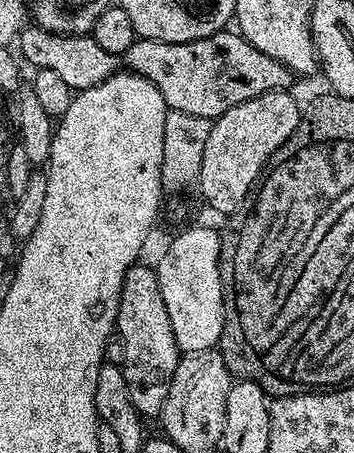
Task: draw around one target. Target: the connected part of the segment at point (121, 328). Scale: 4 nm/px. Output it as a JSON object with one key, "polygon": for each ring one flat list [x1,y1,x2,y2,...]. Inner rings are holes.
{"polygon":[[139,261,124,273,115,330,125,345,125,361,121,368,128,385,129,399,143,417,162,416,165,397,169,397,169,385,173,381,173,373,177,373,181,352,177,337,173,337,173,325,161,297,161,285,157,285,154,266,146,267,143,261]]}

